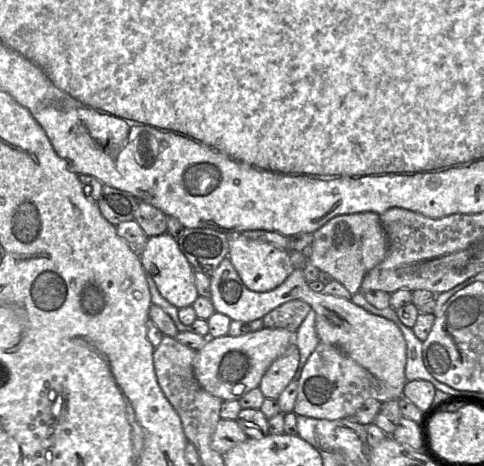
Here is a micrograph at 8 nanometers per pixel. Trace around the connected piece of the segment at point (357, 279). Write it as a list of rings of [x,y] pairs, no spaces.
[[[375,212],[343,214],[331,218],[313,233],[309,261],[340,282],[352,295],[360,292],[365,275],[388,253],[388,238]]]

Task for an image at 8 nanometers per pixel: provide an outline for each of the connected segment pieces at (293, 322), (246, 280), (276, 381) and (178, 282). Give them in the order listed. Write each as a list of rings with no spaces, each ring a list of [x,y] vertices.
[[[291,300],[271,310],[262,320],[265,328],[295,332],[310,311],[310,305],[303,300]]]
[[[230,235],[228,258],[245,286],[267,292],[282,284],[295,269],[290,251],[243,235]]]
[[[292,343],[270,365],[258,387],[265,398],[277,400],[294,377],[299,365],[299,357],[298,348]]]
[[[167,232],[149,237],[139,257],[146,275],[152,278],[166,301],[178,309],[192,306],[199,296],[194,282],[194,269],[182,253],[174,237]]]

